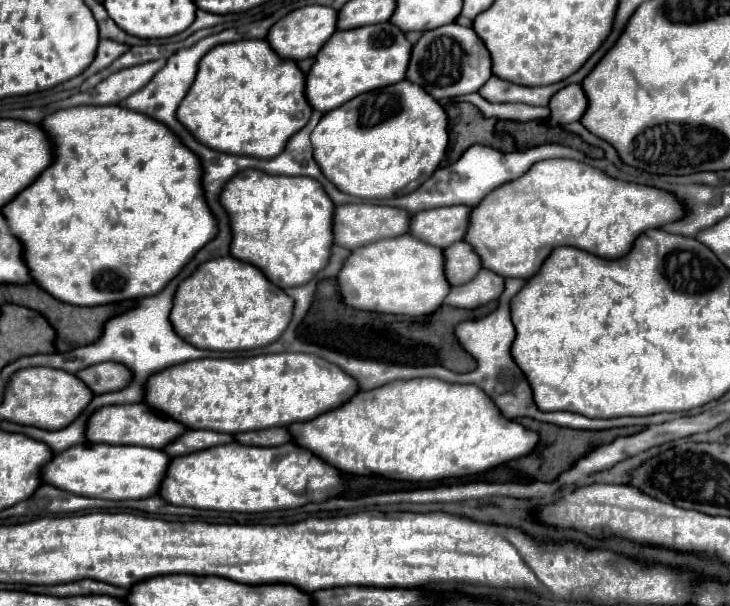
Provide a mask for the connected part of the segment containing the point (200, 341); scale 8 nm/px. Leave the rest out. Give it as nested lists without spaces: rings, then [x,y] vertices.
[[[218,257],[198,265],[196,271],[178,285],[174,293],[174,305],[170,311],[170,323],[186,343],[198,349],[246,351],[276,341],[280,333],[288,327],[288,321],[292,319],[292,305],[292,299],[280,287],[268,283],[260,269],[244,261],[236,261],[234,257]]]

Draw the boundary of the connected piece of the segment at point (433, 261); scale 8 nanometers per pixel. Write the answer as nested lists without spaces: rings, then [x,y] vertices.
[[[408,235],[380,239],[354,249],[340,269],[338,285],[348,307],[412,317],[436,311],[448,291],[444,277],[440,277],[440,249],[420,245]]]

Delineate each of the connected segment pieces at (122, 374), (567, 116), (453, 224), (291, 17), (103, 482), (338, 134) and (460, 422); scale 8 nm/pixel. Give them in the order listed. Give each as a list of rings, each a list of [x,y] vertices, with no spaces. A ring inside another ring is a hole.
[[[98,363],[78,371],[76,377],[84,381],[94,395],[100,395],[126,387],[132,379],[132,373],[120,363]]]
[[[568,85],[552,95],[548,103],[550,119],[558,125],[580,121],[586,105],[588,105],[588,99],[582,91],[582,85]]]
[[[466,205],[418,211],[410,217],[408,233],[424,243],[446,249],[448,245],[464,239],[468,227],[468,213],[470,207]]]
[[[306,5],[296,11],[290,11],[280,21],[276,21],[266,35],[266,41],[270,43],[272,49],[276,49],[278,57],[300,61],[300,59],[314,57],[334,31],[336,31],[336,11],[332,7]]]
[[[80,443],[66,451],[54,453],[52,459],[42,467],[42,483],[58,487],[68,493],[98,499],[144,499],[158,493],[164,471],[170,457],[160,449],[150,447],[128,447],[128,445],[106,445],[106,443]]]
[[[398,81],[324,113],[310,141],[324,177],[340,191],[360,199],[388,199],[412,193],[432,177],[448,145],[446,113],[420,85]]]
[[[432,377],[406,381],[398,379],[378,389],[358,391],[356,397],[348,399],[330,413],[322,413],[322,417],[314,417],[312,421],[292,423],[286,429],[294,443],[306,447],[342,473],[380,475],[398,481],[438,481],[446,477],[482,473],[500,463],[528,455],[538,443],[536,433],[502,417],[496,405],[492,405],[492,399],[488,399],[482,389],[476,389],[476,385],[446,383]]]

